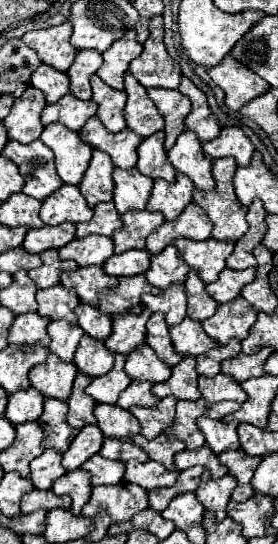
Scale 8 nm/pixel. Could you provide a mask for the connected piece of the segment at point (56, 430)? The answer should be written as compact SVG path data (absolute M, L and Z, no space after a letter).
M45 400L43 414L39 418L39 424L45 432L43 448L55 448L59 452L65 452L71 440L79 434L77 428L71 428L67 424L65 416L67 416L67 404L63 400Z

